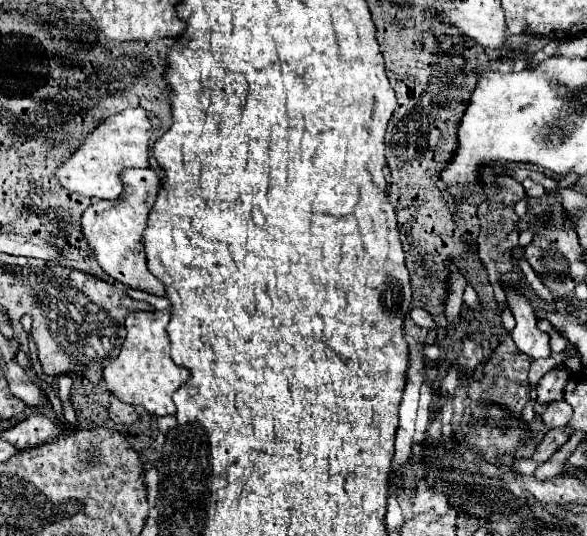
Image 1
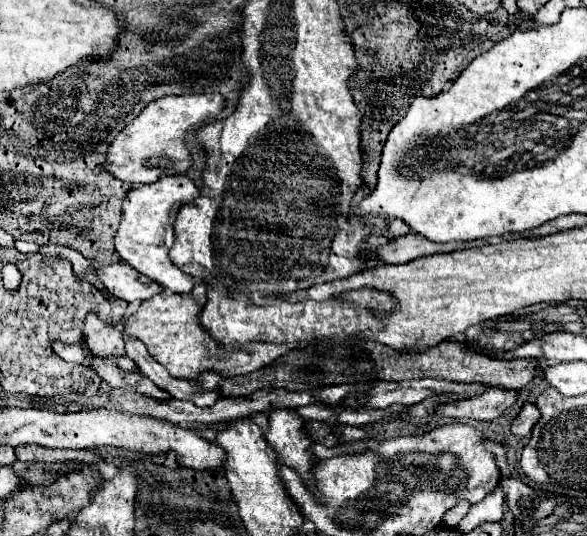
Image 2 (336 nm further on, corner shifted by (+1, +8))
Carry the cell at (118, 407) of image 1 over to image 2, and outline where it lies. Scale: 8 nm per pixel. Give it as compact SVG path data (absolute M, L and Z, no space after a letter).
M88 315L84 323L84 339L96 357L124 357L122 333L102 323L96 315Z

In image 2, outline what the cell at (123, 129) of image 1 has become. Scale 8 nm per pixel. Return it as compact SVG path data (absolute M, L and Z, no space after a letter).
M212 93L160 97L148 103L148 107L144 107L144 111L114 137L102 161L102 169L130 185L154 183L164 175L184 173L192 165L190 151L186 149L186 131L198 123L214 119L222 111L222 103L222 95Z

